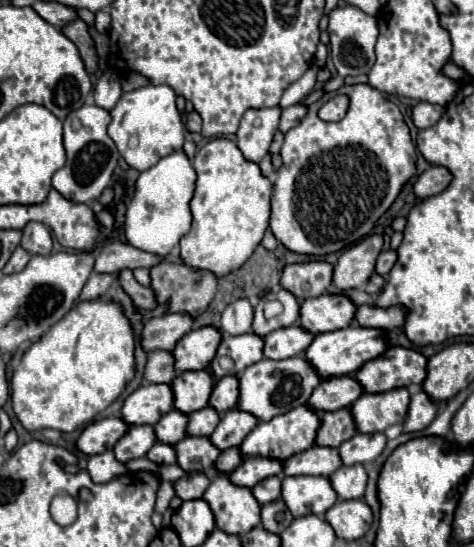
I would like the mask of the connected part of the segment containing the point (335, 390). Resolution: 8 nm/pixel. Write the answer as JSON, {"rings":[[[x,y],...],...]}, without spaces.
{"rings":[[[335,376],[323,380],[311,394],[309,406],[319,412],[331,412],[353,404],[363,394],[363,386],[351,376]]]}

